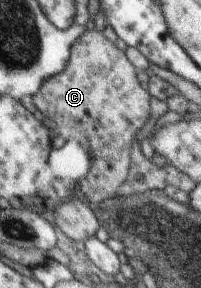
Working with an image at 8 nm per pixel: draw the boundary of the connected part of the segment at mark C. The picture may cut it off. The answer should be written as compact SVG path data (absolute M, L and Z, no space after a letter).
M85 29L85 32L73 43L69 50L66 70L52 76L43 83L43 92L35 96L35 106L43 110L43 116L53 125L57 133L66 140L83 134L91 146L91 166L87 171L87 184L83 184L83 196L87 202L101 202L115 197L119 186L128 178L130 154L135 134L141 130L149 118L151 95L137 79L138 70L127 55L97 29Z

